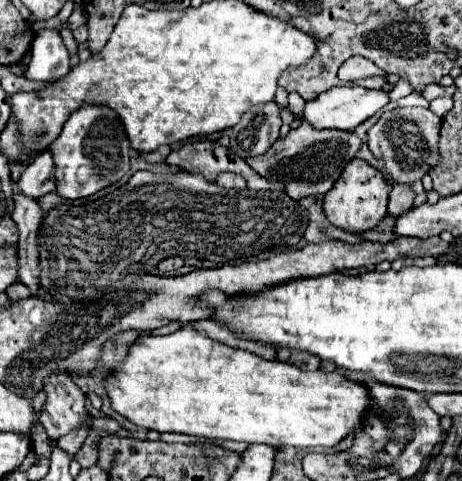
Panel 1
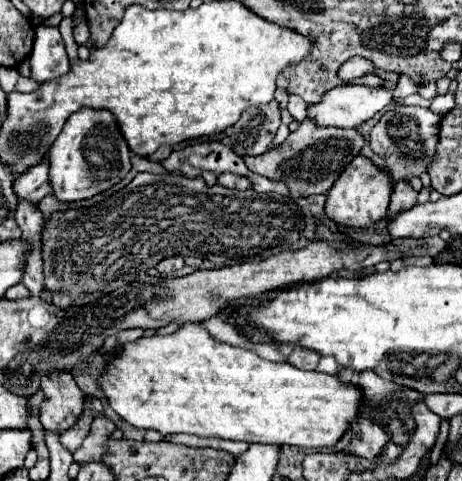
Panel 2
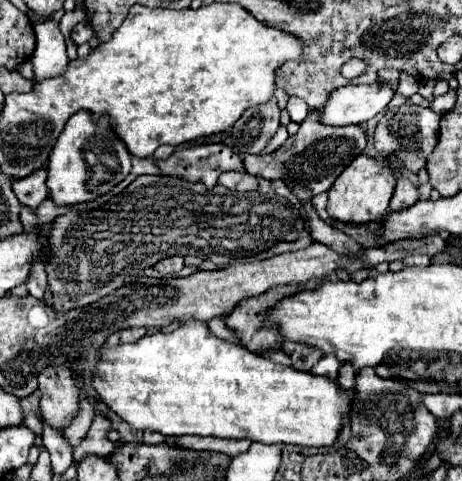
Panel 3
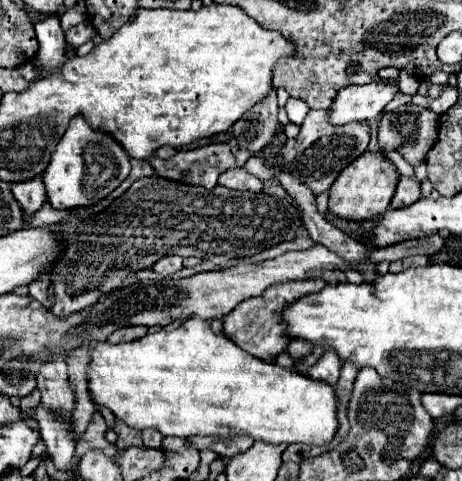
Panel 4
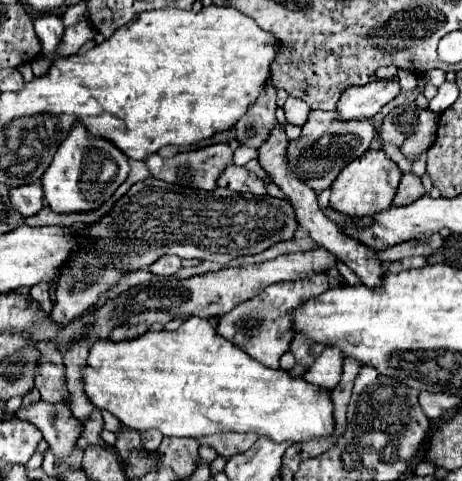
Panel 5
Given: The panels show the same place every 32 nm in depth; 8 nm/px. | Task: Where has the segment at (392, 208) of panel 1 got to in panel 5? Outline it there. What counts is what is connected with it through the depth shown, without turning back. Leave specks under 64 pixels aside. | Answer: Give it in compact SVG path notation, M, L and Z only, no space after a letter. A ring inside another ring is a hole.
M404 174L402 180L400 180L400 186L398 186L398 192L394 196L392 206L408 206L422 196L424 196L424 188L422 188L420 178L416 174Z

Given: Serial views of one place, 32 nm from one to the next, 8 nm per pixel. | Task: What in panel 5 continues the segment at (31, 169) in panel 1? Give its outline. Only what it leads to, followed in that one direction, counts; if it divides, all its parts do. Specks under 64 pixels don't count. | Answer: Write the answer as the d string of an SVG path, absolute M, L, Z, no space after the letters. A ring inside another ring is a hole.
M40 180L28 184L28 186L20 186L20 188L12 188L10 196L12 196L12 204L14 208L22 214L22 216L32 216L36 214L42 206L44 206L44 190Z

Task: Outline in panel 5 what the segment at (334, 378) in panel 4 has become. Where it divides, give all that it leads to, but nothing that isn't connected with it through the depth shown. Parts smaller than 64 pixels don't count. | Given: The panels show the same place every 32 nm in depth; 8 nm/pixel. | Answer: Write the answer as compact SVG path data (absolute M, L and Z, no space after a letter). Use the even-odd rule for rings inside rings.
M326 348L320 358L308 368L308 372L304 374L304 380L316 384L316 386L322 386L322 388L328 388L332 390L338 380L340 380L340 374L342 374L342 356L340 356L340 350L338 348Z

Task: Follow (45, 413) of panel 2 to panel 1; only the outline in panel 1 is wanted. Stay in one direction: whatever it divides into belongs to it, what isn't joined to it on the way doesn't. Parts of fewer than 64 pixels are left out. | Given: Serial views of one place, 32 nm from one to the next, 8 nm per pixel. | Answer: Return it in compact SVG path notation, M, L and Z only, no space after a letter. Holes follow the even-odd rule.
M66 378L66 386L54 386L56 382L46 382L46 404L40 414L40 422L48 436L58 440L72 430L92 430L94 416L86 410L84 392Z

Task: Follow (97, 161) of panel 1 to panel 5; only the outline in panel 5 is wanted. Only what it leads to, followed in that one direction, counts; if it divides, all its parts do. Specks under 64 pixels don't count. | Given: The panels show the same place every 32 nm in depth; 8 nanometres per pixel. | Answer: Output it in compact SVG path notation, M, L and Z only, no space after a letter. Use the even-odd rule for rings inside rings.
M78 120L56 150L52 164L46 168L40 180L44 186L46 204L54 212L86 212L106 202L114 194L114 190L126 180L128 172L130 164L126 154L116 144L110 144L108 138L90 136Z

